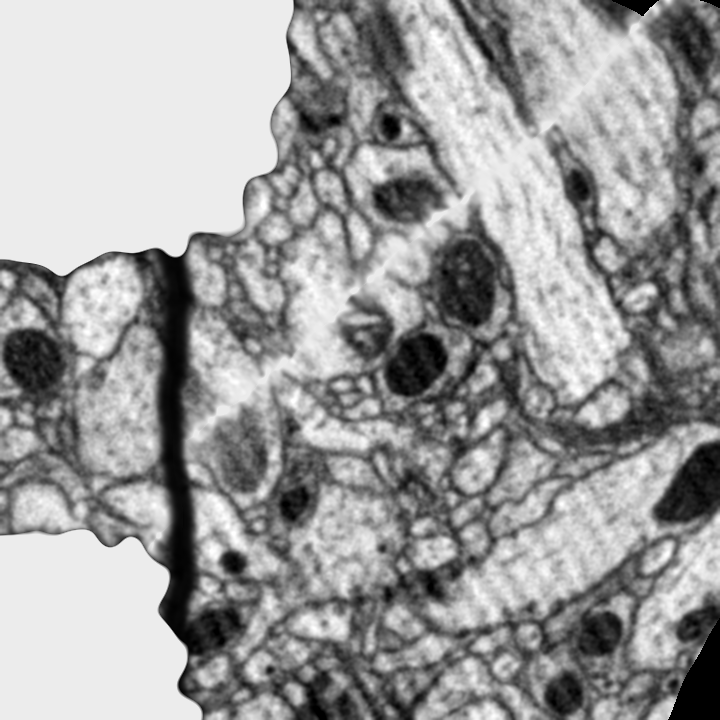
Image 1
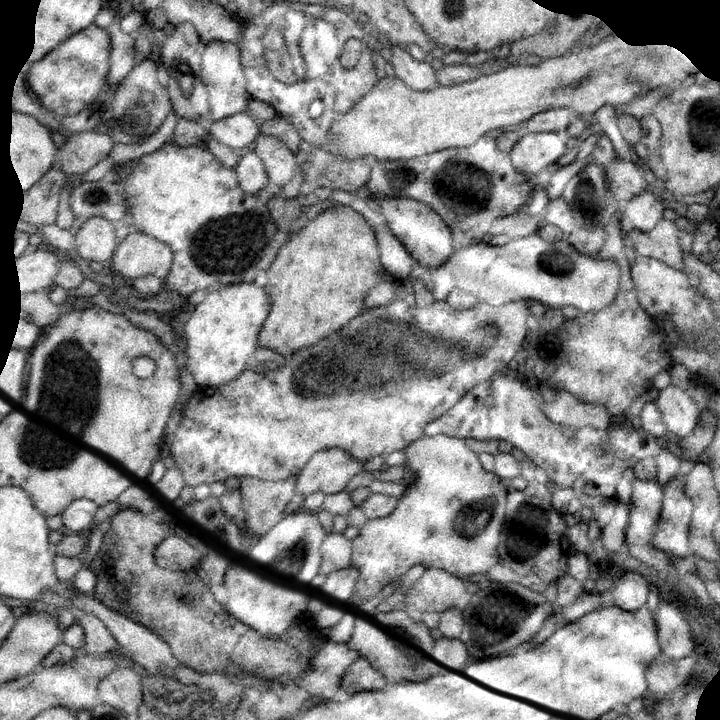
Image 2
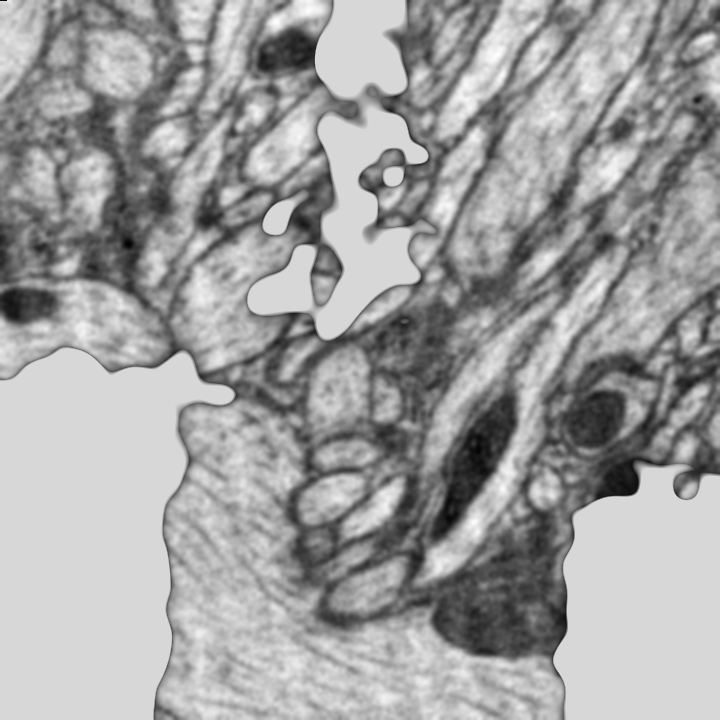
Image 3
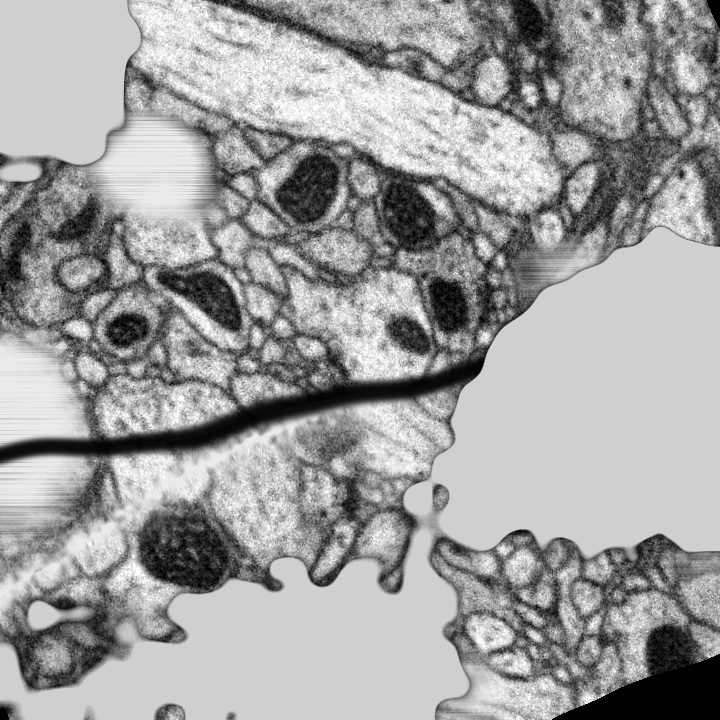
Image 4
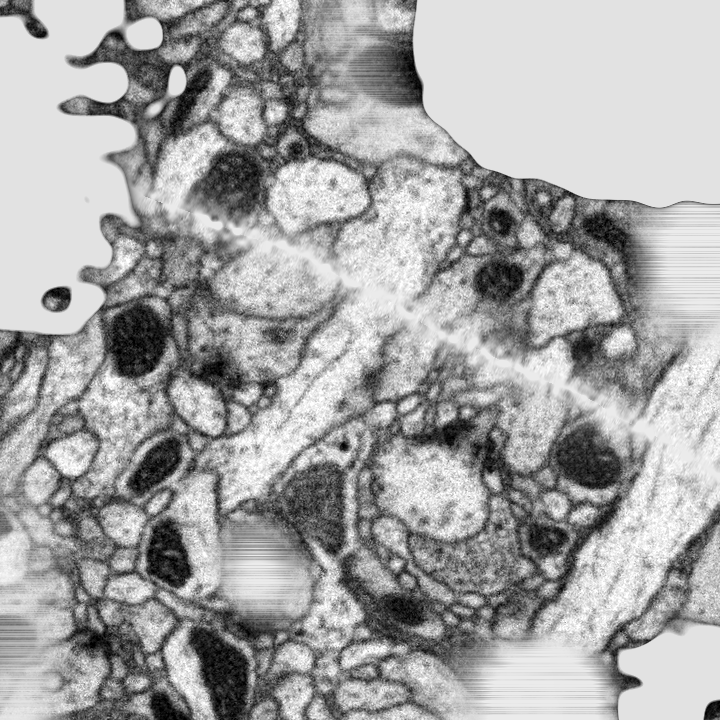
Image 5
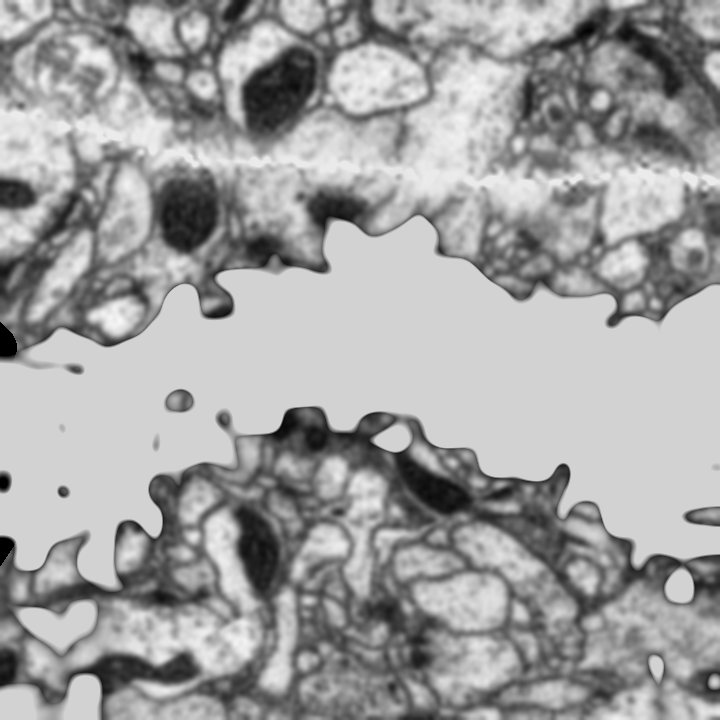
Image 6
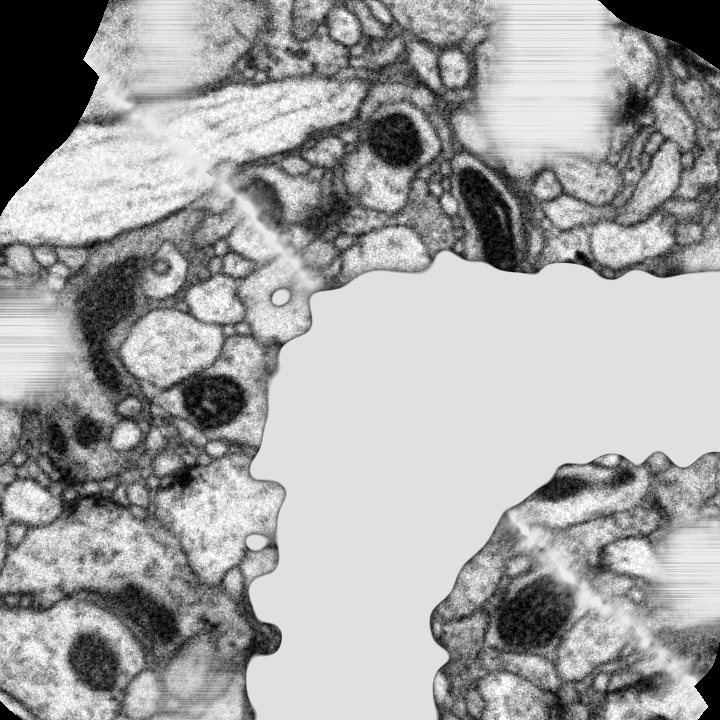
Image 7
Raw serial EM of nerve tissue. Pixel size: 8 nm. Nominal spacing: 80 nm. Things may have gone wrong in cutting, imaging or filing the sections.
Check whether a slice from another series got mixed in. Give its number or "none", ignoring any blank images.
3

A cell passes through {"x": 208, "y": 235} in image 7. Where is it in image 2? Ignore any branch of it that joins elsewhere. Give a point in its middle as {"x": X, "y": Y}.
{"x": 325, "y": 675}

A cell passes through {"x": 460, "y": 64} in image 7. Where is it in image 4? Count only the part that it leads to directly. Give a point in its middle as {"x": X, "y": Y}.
{"x": 580, "y": 191}

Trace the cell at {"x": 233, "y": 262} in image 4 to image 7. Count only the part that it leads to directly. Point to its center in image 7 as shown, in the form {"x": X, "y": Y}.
{"x": 216, "y": 301}

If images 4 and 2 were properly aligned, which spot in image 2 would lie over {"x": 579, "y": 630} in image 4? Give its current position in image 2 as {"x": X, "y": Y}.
{"x": 624, "y": 152}

